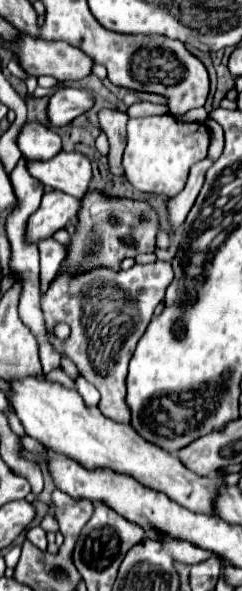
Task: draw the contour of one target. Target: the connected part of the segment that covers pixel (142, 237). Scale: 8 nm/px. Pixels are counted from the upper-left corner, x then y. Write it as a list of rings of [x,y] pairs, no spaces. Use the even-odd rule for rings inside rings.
[[[97,192],[87,194],[83,198],[83,208],[79,214],[79,224],[77,232],[73,234],[73,242],[69,246],[69,256],[61,264],[59,272],[63,268],[69,270],[85,270],[85,268],[97,268],[97,266],[109,266],[113,270],[119,270],[119,262],[127,256],[137,256],[141,252],[153,252],[155,248],[155,232],[157,232],[157,214],[147,202],[137,202],[137,200],[125,200],[125,198],[105,198]]]

